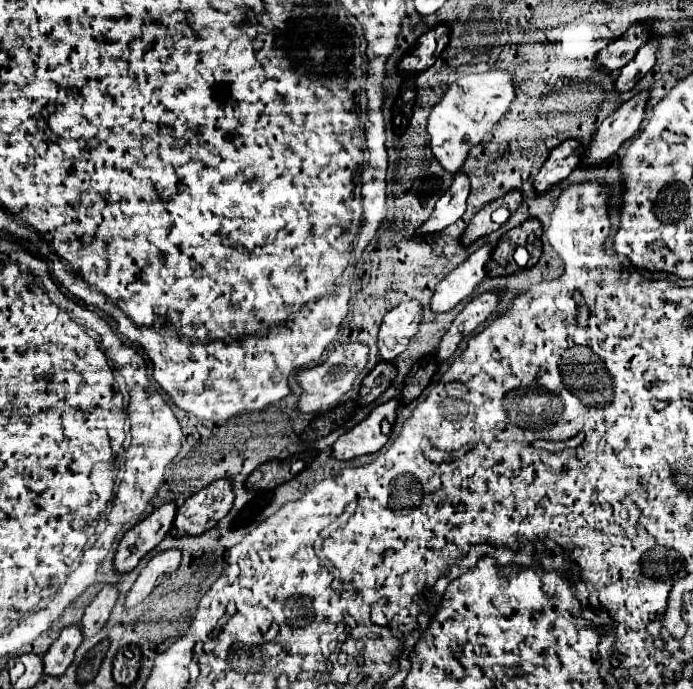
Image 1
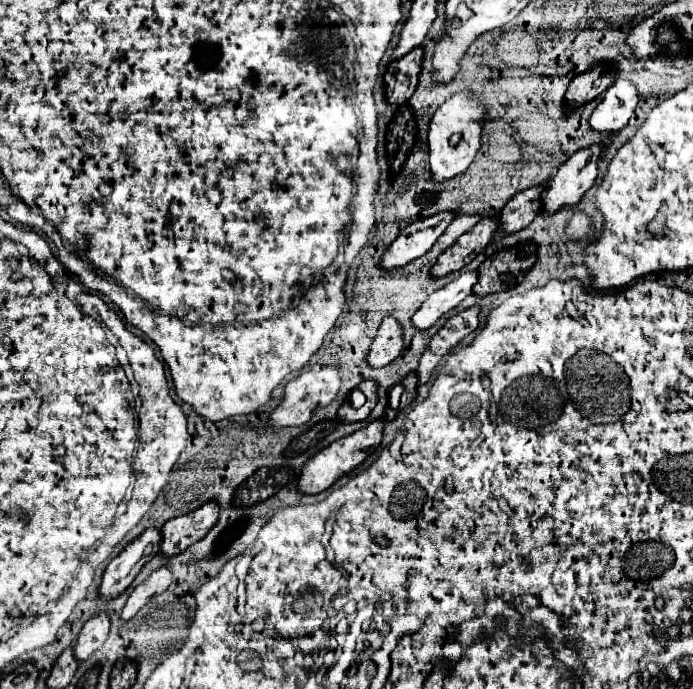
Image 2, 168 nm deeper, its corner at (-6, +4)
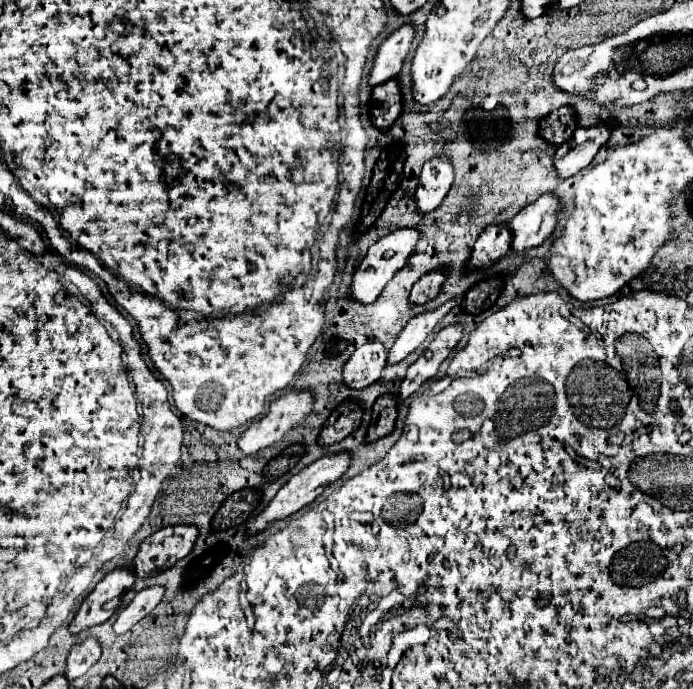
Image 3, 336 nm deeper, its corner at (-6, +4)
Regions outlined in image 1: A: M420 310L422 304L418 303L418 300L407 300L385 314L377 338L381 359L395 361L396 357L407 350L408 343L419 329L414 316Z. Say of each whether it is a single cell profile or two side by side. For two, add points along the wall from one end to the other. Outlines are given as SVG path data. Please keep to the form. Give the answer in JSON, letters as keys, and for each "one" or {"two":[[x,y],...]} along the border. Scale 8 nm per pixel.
{"A":"one"}

